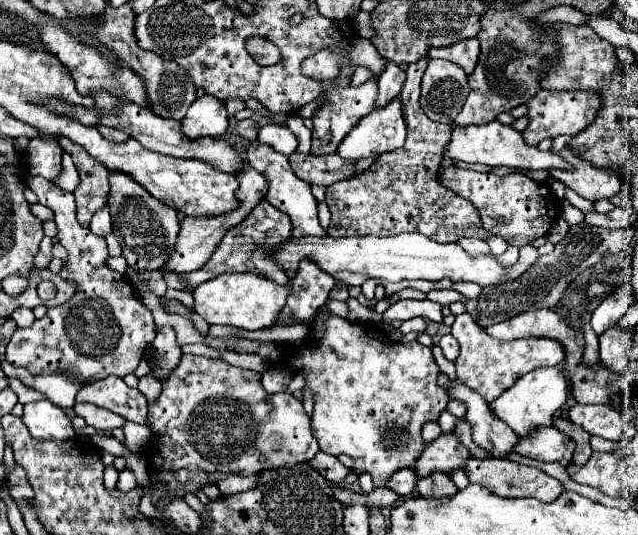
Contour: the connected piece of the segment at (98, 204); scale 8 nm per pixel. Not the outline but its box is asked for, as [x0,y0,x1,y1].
[59,137,108,226]

